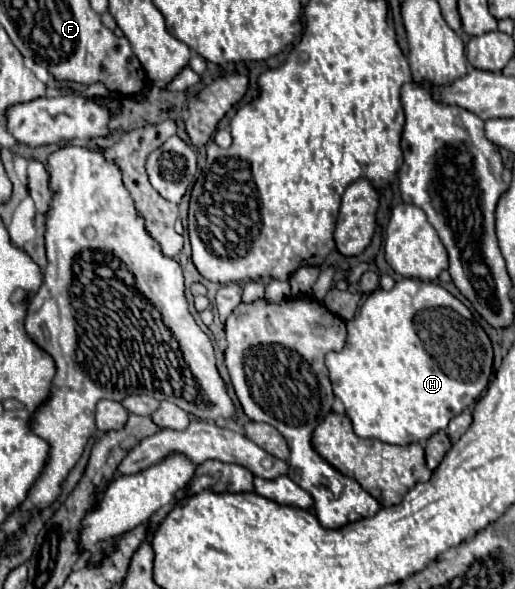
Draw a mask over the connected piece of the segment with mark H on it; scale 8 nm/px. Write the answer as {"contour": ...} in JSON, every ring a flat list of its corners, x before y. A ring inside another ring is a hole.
{"contour":[[402,278,394,284,392,290,374,290,372,294,368,294,368,298,364,300,364,304,360,306,358,314,346,322,348,326,348,340,346,340,346,346,342,352,330,352,326,354,326,368,330,372,330,380,332,380,332,386,334,386,334,394,342,400,344,408,346,408,346,414,350,416,352,420,352,426,354,426,354,432,360,436,360,438,376,438,376,440,382,440,386,444,412,444,412,442,422,442,422,440,428,440,434,432,438,430,444,430,450,422,450,418,458,416,462,410,466,410,470,404,474,404,480,396,480,392,486,390,488,382,490,382,490,374,492,374,492,360,494,360,494,354,492,354,492,344,490,344,490,338,488,334,482,330,482,326,476,324,472,312,456,298,452,296,448,290,444,290,442,286,438,284,432,284,432,282,422,282,418,278],[450,340,458,340,458,368,452,366,452,356,450,356,450,350,448,350,448,342]]}

